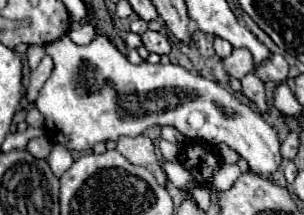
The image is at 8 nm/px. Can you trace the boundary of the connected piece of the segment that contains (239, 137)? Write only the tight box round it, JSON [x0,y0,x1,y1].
[36,37,284,177]

